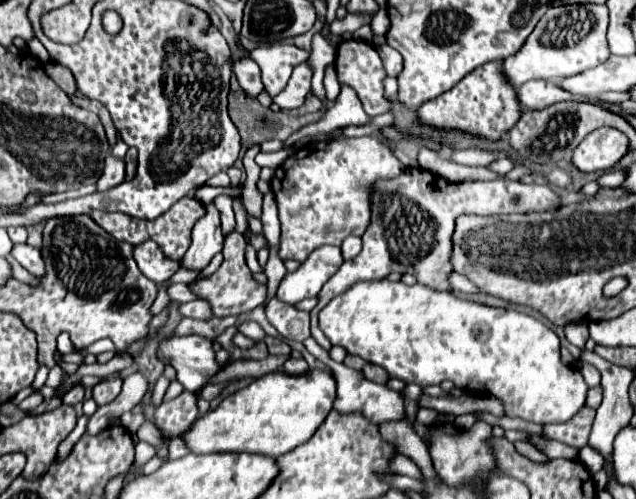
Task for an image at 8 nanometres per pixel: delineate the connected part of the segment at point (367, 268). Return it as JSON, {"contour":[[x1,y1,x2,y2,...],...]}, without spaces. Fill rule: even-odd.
{"contour":[[404,169,398,179,384,179,374,183,374,195,370,201,372,217,370,227,362,235,364,247,354,257,340,265,340,269,326,281,318,293,318,305,310,311,312,317,312,337,316,343,330,351,330,341,318,329,320,309,336,295,344,293,352,283,366,279,384,279,392,273,392,263,396,273,412,273,418,283,434,287,438,291,452,291,448,281,454,267,450,265,450,235,454,235,454,223,458,215,502,215,502,213,538,213,554,211,562,205,560,195,550,189,550,185,526,185,520,181,498,179,492,183,468,181,468,183,450,183,426,169],[514,197,520,197,520,203,512,203]]}

